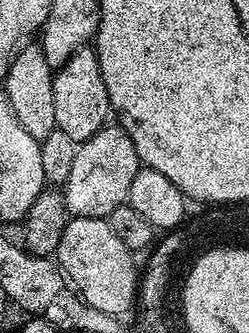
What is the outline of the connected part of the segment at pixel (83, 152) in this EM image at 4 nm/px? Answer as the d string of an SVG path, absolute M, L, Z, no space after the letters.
M118 124L104 126L90 140L79 143L76 148L74 183L76 194L67 195L68 209L78 218L107 218L114 208L125 205L130 192L130 183L142 169L134 140Z

